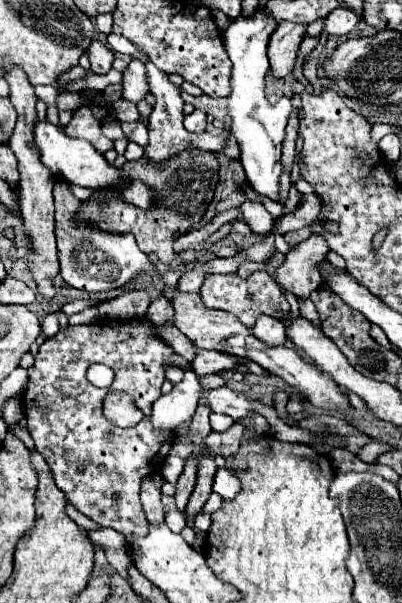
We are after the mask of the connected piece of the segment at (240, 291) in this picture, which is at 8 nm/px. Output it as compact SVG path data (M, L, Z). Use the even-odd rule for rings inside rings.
M255 271L249 279L241 279L237 273L233 273L233 275L207 275L199 293L201 293L207 307L229 311L247 327L255 325L255 317L259 313L275 317L277 307L283 311L289 309L289 303L285 299L285 295L281 293L279 285L265 271Z

